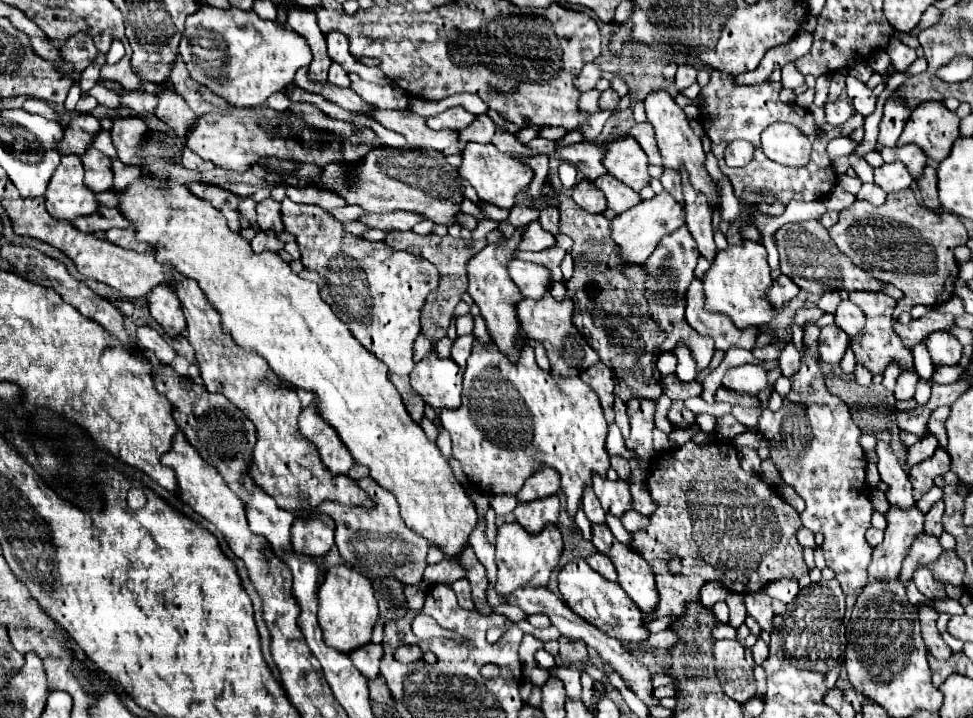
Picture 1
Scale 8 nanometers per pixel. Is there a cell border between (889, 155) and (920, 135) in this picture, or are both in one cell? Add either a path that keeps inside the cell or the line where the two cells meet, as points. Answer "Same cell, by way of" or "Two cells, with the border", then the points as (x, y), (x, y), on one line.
Two cells, with the border (897, 145), (915, 144), (926, 154), (930, 162)

